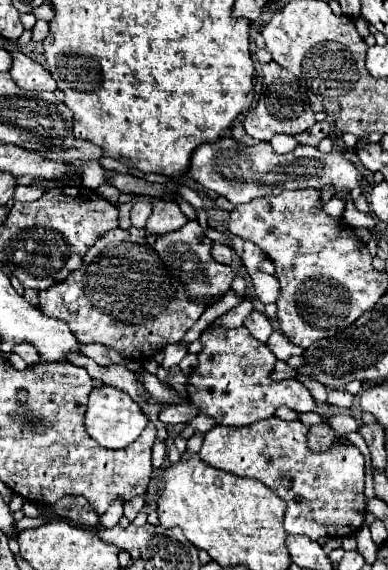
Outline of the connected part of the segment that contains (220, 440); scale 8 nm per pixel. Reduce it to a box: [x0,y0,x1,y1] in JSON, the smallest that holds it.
[199,417,365,541]

